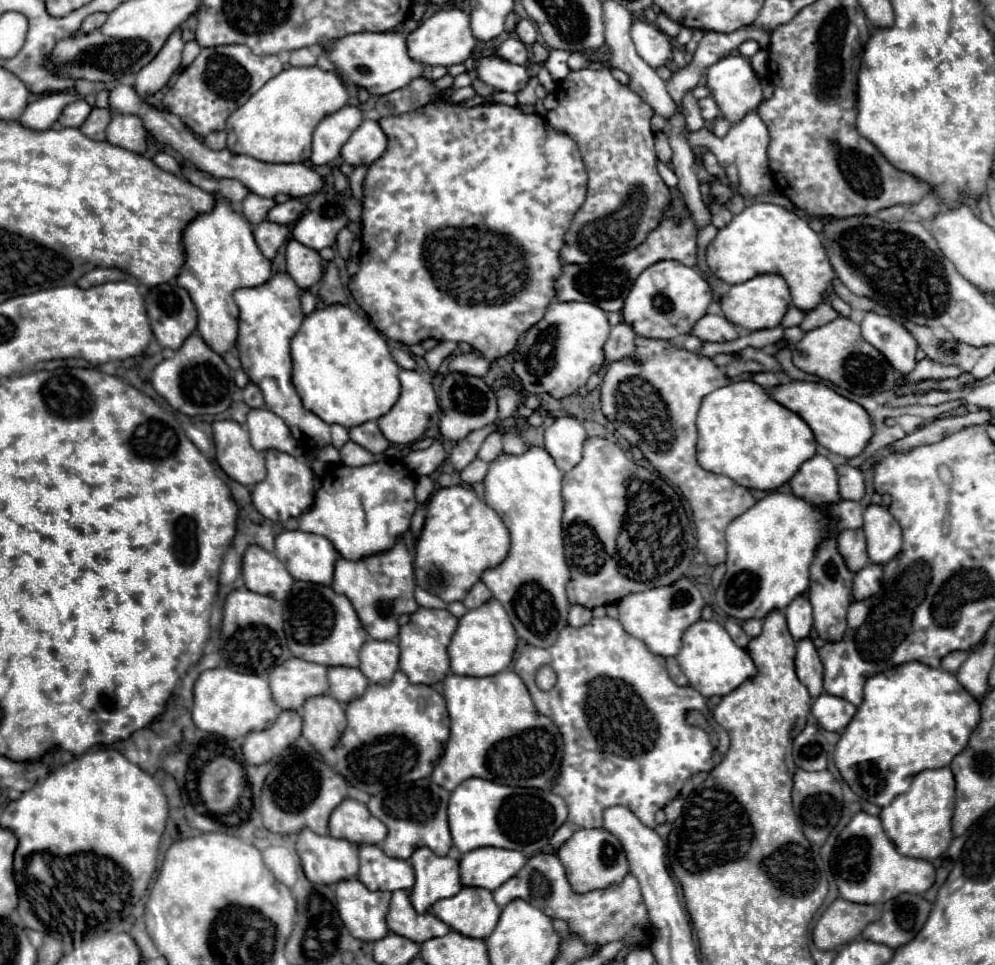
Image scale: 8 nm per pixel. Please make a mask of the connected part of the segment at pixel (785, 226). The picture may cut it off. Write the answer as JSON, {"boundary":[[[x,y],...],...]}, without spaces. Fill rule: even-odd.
{"boundary":[[[751,203],[733,221],[717,231],[717,237],[707,247],[707,265],[721,281],[735,285],[753,279],[755,275],[781,275],[791,289],[791,303],[803,313],[825,303],[825,293],[833,291],[835,271],[825,255],[819,235],[795,213],[771,205]]]}

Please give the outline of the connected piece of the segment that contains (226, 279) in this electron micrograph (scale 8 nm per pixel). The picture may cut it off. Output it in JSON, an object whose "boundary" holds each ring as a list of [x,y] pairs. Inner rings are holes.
{"boundary":[[[217,197],[215,209],[199,215],[183,233],[187,259],[177,277],[177,285],[185,287],[195,303],[199,313],[197,333],[219,355],[225,355],[237,345],[239,311],[233,301],[233,293],[237,289],[259,287],[271,279],[271,263],[259,251],[249,225],[251,223],[227,199]]]}

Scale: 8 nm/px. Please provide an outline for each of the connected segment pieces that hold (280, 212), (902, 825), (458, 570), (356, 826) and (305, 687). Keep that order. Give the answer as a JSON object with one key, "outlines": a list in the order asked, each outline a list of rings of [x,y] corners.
{"outlines":[[[[289,199],[287,203],[281,203],[281,205],[275,205],[273,211],[269,211],[267,219],[269,221],[275,221],[275,223],[281,223],[281,225],[291,225],[299,219],[299,215],[305,211],[305,203],[299,201],[299,199]]],[[[949,767],[921,771],[913,777],[911,789],[897,795],[891,805],[881,811],[881,823],[887,837],[895,843],[897,851],[905,857],[933,861],[943,855],[953,839],[951,817],[955,807],[955,779]]],[[[457,485],[457,487],[443,487],[431,495],[427,501],[427,517],[423,531],[415,545],[415,579],[417,585],[425,591],[441,597],[445,603],[463,601],[469,589],[481,579],[481,573],[489,567],[497,567],[503,563],[505,555],[509,553],[509,531],[501,517],[487,507],[473,489]]],[[[345,799],[329,817],[331,837],[345,839],[353,845],[381,845],[385,839],[385,825],[369,815],[369,809],[355,801]]],[[[297,657],[287,659],[283,665],[273,665],[263,677],[269,683],[271,697],[281,709],[301,709],[313,695],[325,695],[329,691],[327,667],[309,663]]]]}

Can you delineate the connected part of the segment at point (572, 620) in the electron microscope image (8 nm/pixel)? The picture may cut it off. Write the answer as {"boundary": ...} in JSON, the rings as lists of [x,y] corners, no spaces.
{"boundary":[[[573,605],[571,611],[569,611],[569,625],[571,625],[571,627],[583,627],[583,625],[587,625],[591,619],[593,619],[591,609],[585,609],[585,607],[581,607],[581,605]]]}

